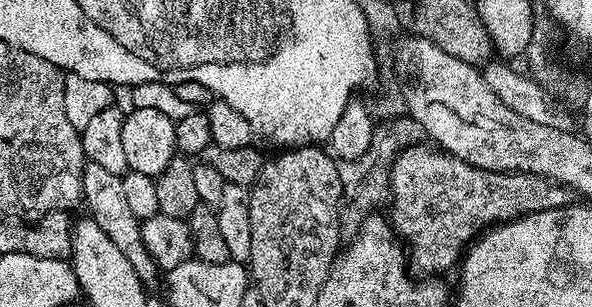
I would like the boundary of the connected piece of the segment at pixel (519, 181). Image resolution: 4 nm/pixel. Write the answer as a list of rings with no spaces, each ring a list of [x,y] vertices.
[[[424,142],[413,143],[411,147],[407,147],[403,151],[397,153],[392,164],[392,171],[388,175],[386,188],[388,192],[392,191],[392,216],[390,215],[390,223],[397,237],[403,238],[406,241],[407,247],[410,249],[411,267],[415,269],[415,271],[417,268],[417,270],[420,271],[420,274],[444,274],[440,272],[446,271],[451,264],[453,264],[453,266],[459,265],[468,245],[471,244],[481,232],[495,225],[503,224],[509,220],[517,220],[520,216],[529,216],[535,212],[564,210],[571,205],[568,203],[574,199],[572,189],[567,188],[565,184],[554,182],[545,176],[530,174],[529,172],[495,172],[494,170],[486,170],[485,168],[474,166],[473,164],[467,164],[464,160],[458,159],[457,156],[452,156],[439,147],[429,146]]]

